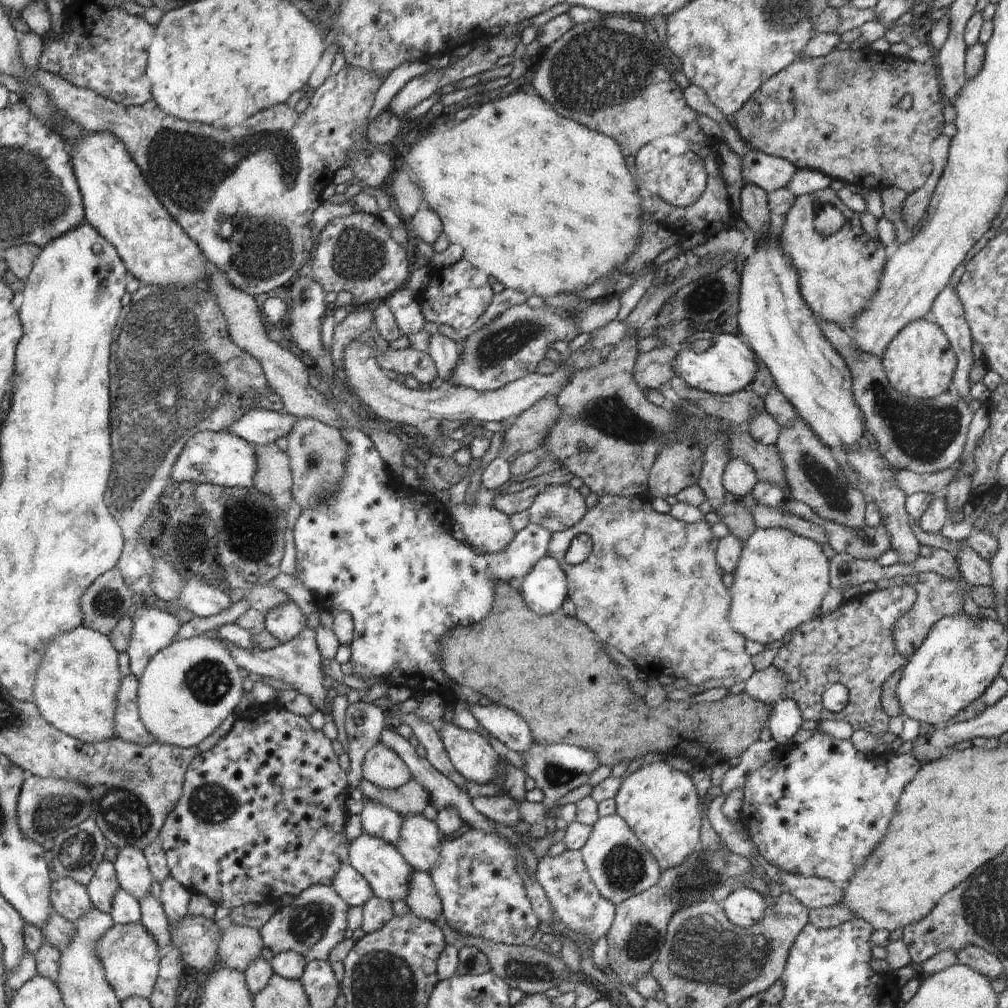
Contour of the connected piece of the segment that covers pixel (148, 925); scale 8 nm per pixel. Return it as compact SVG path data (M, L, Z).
M150 893L147 897L138 901L141 906L141 924L153 936L161 953L172 946L171 926L162 908Z

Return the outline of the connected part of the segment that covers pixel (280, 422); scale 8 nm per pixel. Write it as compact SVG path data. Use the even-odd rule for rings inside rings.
M250 410L233 423L228 432L251 445L273 445L279 438L287 438L299 420L286 412Z

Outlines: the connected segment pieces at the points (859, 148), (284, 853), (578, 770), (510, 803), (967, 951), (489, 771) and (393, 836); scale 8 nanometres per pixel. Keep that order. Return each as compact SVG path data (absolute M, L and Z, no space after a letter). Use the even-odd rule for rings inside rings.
M854 46L851 50L834 51L830 56L812 58L800 55L778 74L763 82L732 115L731 120L741 140L752 150L785 158L798 169L817 170L831 179L838 179L842 184L848 182L879 192L886 187L898 187L910 194L923 187L933 169L929 152L933 142L942 135L945 124L943 110L947 103L948 98L942 90L938 66L933 58L919 62ZM828 63L840 65L845 70L843 84L831 93L820 91L817 81L821 68ZM906 94L912 96L913 100L908 110L898 105ZM762 104L768 104L774 110L778 108L780 120L784 122L768 122L770 114L762 114Z
M276 705L250 706L236 718L236 722L218 745L209 751L199 752L192 759L185 772L183 795L174 810L166 817L158 838L164 850L170 875L192 894L206 895L216 906L231 909L238 908L242 904L266 903L266 900L280 898L284 894L295 897L312 885L330 882L344 865L350 865L349 848L352 842L342 833L349 819L344 802L348 798L351 784L346 778L346 771L338 763L339 756L332 749L332 741L322 733L322 730L315 730L306 717L288 712L284 707Z
M532 743L519 755L522 758L523 770L526 776L530 776L536 783L536 787L542 790L544 793L543 803L549 809L553 809L554 802L562 798L562 796L566 796L570 790L586 784L591 772L594 772L600 766L598 755L592 751L567 744L543 747L542 745Z
M510 796L480 797L472 799L472 806L490 820L502 826L514 827L521 819L516 803Z
M967 946L959 950L956 956L960 965L969 966L990 980L1004 977L1002 961L993 952L986 952L978 946Z
M443 721L438 734L454 768L467 781L487 785L497 778L501 757L479 733Z
M365 799L363 804L359 817L365 832L396 847L403 818L391 808L371 800Z

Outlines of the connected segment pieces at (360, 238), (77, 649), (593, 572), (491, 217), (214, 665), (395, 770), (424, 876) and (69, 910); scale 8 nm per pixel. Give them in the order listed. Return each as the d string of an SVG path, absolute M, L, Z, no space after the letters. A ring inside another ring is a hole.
M353 212L326 223L306 271L327 293L350 292L353 308L373 300L384 300L409 285L411 262L406 253L405 248L392 239L386 223L379 216Z
M84 625L55 636L44 651L36 673L34 704L58 730L85 743L118 738L115 712L120 683L118 654L111 640Z
M604 495L603 497L600 497L598 500L598 504L596 506L592 507L591 509L587 509L586 514L584 515L584 518L578 522L578 524L575 524L572 528L569 528L568 530L552 533L551 539L548 545L548 557L552 557L554 560L558 561L558 564L562 567L562 570L565 572L567 583L568 583L568 598L572 600L574 603L574 606L576 606L576 615L575 617L580 621L583 622L597 637L599 641L601 641L603 644L610 644L614 646L614 648L617 648L624 656L627 656L630 658L630 660L634 660L637 668L638 668L638 675L640 676L650 676L650 677L656 677L656 676L674 676L674 678L686 678L686 680L690 680L691 682L691 688L695 689L696 691L704 691L711 688L720 688L721 686L724 686L724 688L729 689L733 684L736 684L737 682L744 682L747 681L752 674L754 674L754 665L752 665L751 656L745 652L745 636L742 636L739 632L736 632L732 625L730 624L729 619L729 610L731 605L731 596L729 595L729 590L726 588L724 583L722 583L722 574L723 570L718 566L717 558L716 558L716 551L717 546L719 543L719 539L714 536L714 533L711 531L711 525L706 523L705 521L698 521L697 523L685 523L682 521L679 521L677 518L674 518L670 514L661 514L656 512L654 508L651 505L651 499L648 497L619 497L616 495ZM580 534L586 534L586 536L590 537L590 540L592 540L592 552L588 556L588 558L578 565L571 565L566 561L566 551L568 550L568 547L570 546L570 542L572 542L573 538L576 538L576 536L580 536Z
M516 91L504 99L488 102L465 121L460 124L447 123L434 126L434 130L419 142L416 142L408 150L405 162L402 164L412 176L416 183L422 186L424 190L424 201L429 204L429 208L434 210L437 217L442 221L443 231L446 232L451 243L459 244L464 250L463 258L468 260L476 268L483 270L488 276L494 276L498 282L504 284L505 288L512 288L518 292L524 292L528 298L530 296L540 296L548 298L554 294L562 294L584 290L596 280L613 274L618 279L623 270L625 261L637 250L638 243L641 242L640 234L640 194L639 188L636 188L618 144L594 130L588 130L572 120L566 120L554 112L542 97L530 95L524 91Z
M195 635L174 641L155 654L139 680L138 706L144 726L158 743L196 747L242 700L244 672L214 637Z
M376 743L365 754L363 778L381 789L397 789L413 778L406 763L392 749Z
M412 870L407 905L418 918L436 924L443 914L443 906L432 877L425 872Z
M68 877L52 882L50 896L53 910L71 923L82 919L93 908L87 888Z

